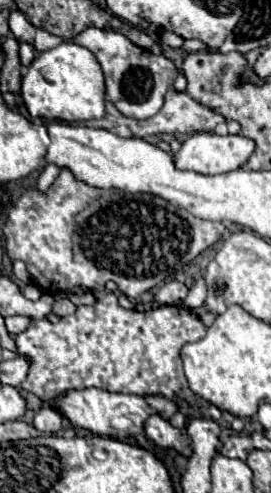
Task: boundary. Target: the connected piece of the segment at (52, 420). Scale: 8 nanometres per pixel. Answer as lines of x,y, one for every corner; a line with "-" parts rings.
43,407
43,409
39,409
39,411
35,413
33,425
35,425
35,429
39,429
41,433
51,435
51,433
57,433
57,431
61,429
61,421
63,421
61,413
57,413
57,411
51,409
51,407

